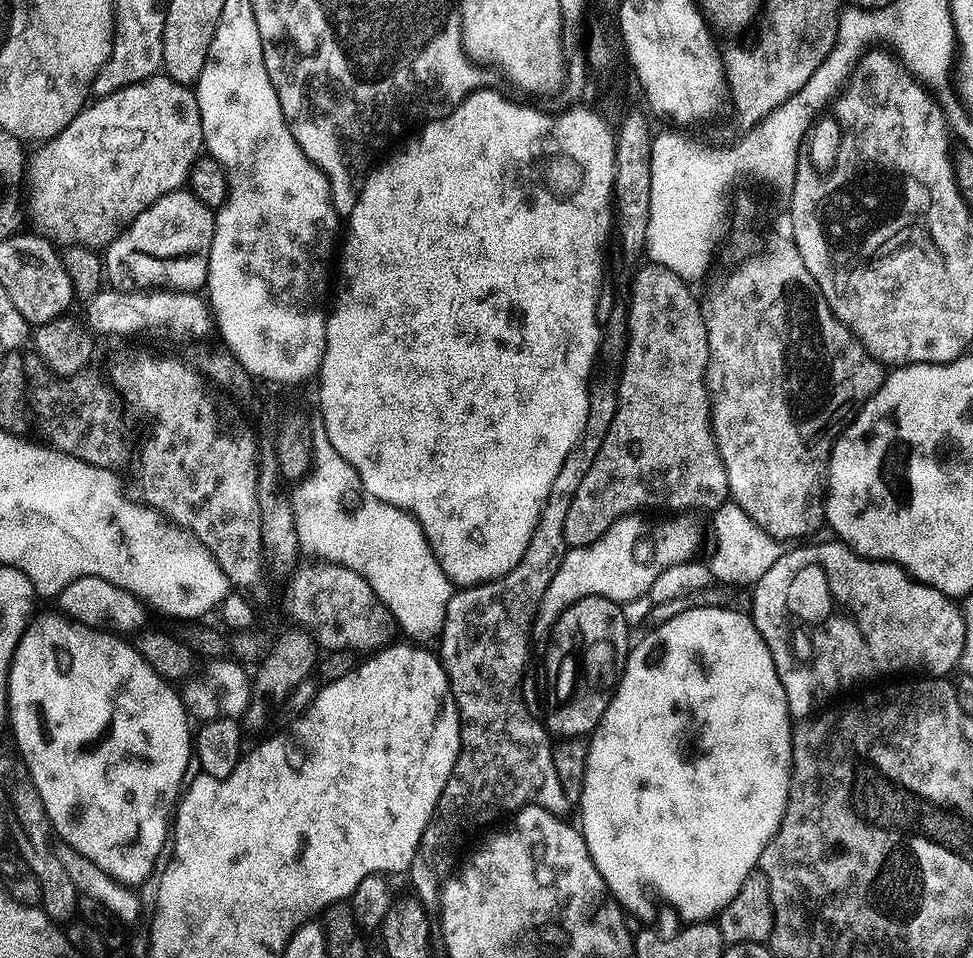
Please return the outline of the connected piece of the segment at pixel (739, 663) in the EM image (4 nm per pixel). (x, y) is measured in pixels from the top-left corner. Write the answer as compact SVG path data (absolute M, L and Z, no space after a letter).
M732 606L694 608L655 625L650 631L653 632L646 633L637 644L635 641L631 645L612 701L587 741L586 778L578 805L578 827L584 835L586 850L590 850L590 858L594 858L594 866L598 866L598 874L602 874L609 892L629 917L646 919L648 914L655 912L656 903L661 900L681 916L681 921L708 922L728 905L750 873L757 871L760 855L782 822L788 801L787 777L792 774L794 717L788 712L786 690L778 678L774 658L759 632L754 630L751 615L738 614Z

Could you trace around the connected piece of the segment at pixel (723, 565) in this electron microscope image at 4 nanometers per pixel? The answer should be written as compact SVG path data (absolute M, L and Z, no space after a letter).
M731 500L724 502L711 515L714 546L706 565L715 581L728 584L755 583L762 577L769 575L784 554L786 548L783 541L778 541L764 530L740 506Z

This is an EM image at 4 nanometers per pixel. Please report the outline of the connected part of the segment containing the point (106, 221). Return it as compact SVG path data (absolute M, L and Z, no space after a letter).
M157 74L149 80L143 80L140 84L131 84L122 90L118 90L109 96L101 96L93 99L87 106L81 108L72 121L65 126L57 136L52 137L40 149L36 157L30 160L30 192L32 188L32 216L41 224L43 231L57 245L67 246L69 244L85 244L88 248L97 250L107 249L108 245L124 231L128 225L138 218L155 202L160 196L183 189L188 183L189 173L196 161L200 159L205 151L204 135L202 134L202 118L198 110L196 93L187 84L174 82L168 76Z

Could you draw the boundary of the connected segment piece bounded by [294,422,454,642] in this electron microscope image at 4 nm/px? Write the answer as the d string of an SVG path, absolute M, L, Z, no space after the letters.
M323 423L312 424L312 471L295 488L294 507L296 509L296 529L298 542L305 553L313 552L313 557L329 564L341 564L366 578L366 582L374 590L376 597L390 610L395 627L405 632L405 637L416 642L435 641L444 631L446 622L446 606L450 602L454 585L448 575L438 566L438 558L434 558L434 550L430 550L430 542L422 530L422 526L409 512L403 512L398 506L390 506L374 494L366 490L362 478L334 450L330 438L326 434Z

